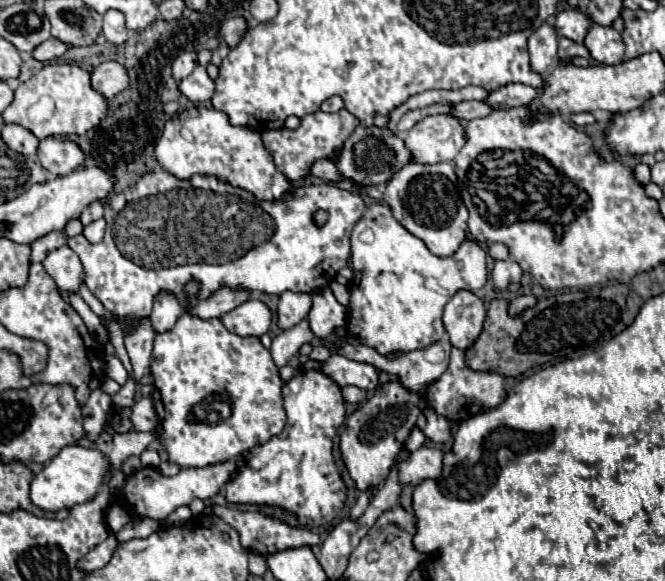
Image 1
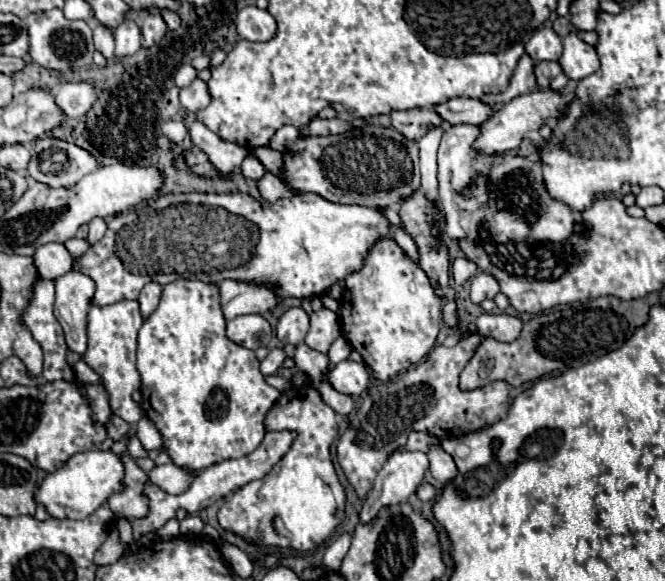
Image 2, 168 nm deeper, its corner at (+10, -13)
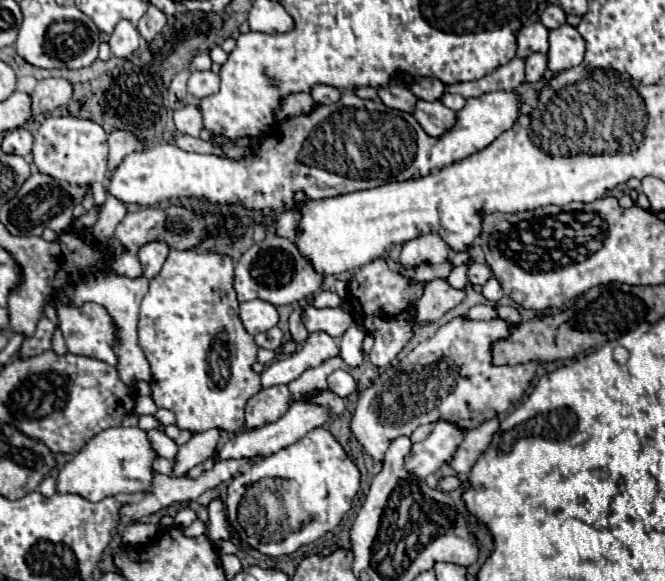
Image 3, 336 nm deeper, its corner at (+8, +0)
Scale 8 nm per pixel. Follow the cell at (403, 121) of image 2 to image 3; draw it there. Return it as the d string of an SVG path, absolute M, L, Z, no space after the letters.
M389 82L387 86L379 86L377 96L381 98L381 102L385 106L391 106L391 108L403 110L403 112L413 112L415 102L417 102L417 98L411 94L411 90L407 90L405 86L401 86L397 82Z

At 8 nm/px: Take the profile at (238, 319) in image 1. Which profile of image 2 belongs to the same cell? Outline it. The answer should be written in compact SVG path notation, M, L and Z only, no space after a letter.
M241 315L227 321L227 337L247 349L267 345L271 339L271 325L261 315Z

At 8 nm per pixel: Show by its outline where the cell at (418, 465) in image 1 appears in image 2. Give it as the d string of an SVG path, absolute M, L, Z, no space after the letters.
M423 481L419 487L417 487L417 491L415 491L415 495L423 501L423 503L427 503L427 501L431 501L431 499L435 499L435 495L437 495L437 489L431 485L431 483L427 483L427 481Z

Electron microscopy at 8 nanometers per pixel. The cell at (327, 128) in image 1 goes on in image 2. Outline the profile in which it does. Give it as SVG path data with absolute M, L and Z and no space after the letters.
M249 153L249 155L245 157L245 161L243 161L243 165L241 165L241 171L243 171L243 175L245 175L245 177L255 179L255 181L263 179L263 175L267 173L265 165L263 165L263 163L253 155L253 153Z

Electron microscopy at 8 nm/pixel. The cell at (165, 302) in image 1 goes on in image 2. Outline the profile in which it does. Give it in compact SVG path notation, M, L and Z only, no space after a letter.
M147 283L141 289L141 295L137 301L139 301L139 309L141 309L143 319L149 319L149 315L157 309L159 299L161 299L161 285L159 283Z

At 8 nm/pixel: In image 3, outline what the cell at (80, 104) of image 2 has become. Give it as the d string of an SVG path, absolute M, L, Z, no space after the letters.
M47 78L37 84L37 88L31 92L31 112L45 114L53 112L59 106L67 106L71 100L73 86L67 80L61 78Z

